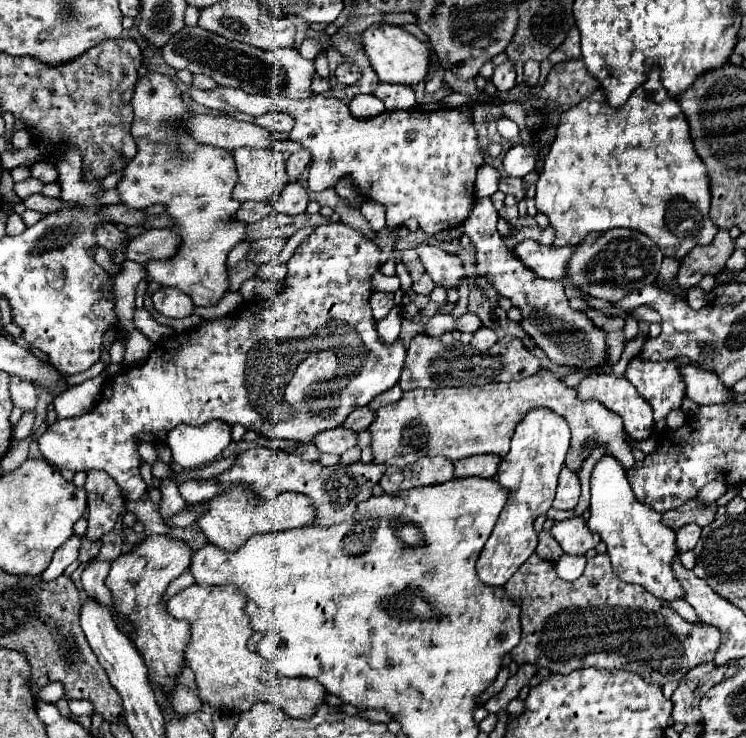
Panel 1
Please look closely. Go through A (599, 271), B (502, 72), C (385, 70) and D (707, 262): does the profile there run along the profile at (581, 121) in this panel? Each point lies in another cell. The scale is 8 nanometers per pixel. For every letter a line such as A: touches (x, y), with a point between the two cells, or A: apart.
A: touches (627, 228)
B: apart
C: apart
D: touches (700, 245)

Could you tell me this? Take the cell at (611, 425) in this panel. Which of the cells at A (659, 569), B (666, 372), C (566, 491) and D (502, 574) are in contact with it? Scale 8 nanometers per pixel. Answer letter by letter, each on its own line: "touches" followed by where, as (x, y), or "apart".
A: touches (617, 460)
B: apart
C: touches (570, 470)
D: touches (553, 412)

